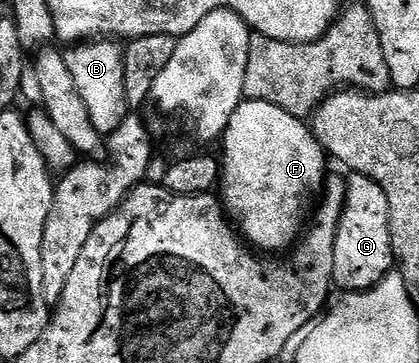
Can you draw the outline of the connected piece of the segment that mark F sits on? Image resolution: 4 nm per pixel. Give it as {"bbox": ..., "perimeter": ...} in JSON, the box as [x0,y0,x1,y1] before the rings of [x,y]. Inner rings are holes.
{"bbox":[222,99,326,250],"perimeter":[[[247,99],[241,101],[240,106],[234,111],[234,115],[230,115],[230,123],[222,138],[222,144],[224,144],[224,157],[222,156],[224,197],[222,196],[222,204],[227,216],[231,218],[235,228],[242,234],[243,240],[257,250],[287,250],[301,236],[306,225],[306,218],[309,216],[318,194],[323,190],[326,180],[326,172],[324,173],[326,154],[320,146],[320,142],[317,141],[315,132],[309,126],[307,129],[304,125],[307,124],[301,118],[282,111],[282,107],[274,107],[274,103],[262,103]]]}

